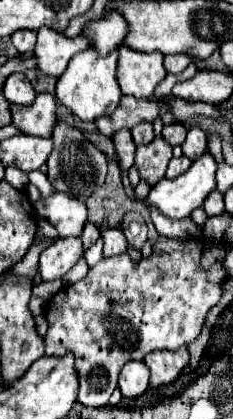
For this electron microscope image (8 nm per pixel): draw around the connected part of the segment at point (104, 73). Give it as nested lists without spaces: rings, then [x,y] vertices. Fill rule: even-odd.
[[[95,49],[75,53],[69,59],[69,65],[63,71],[63,75],[57,77],[55,85],[57,101],[63,103],[67,109],[71,109],[81,121],[95,121],[101,115],[113,113],[115,107],[119,105],[119,97],[123,95],[115,81],[115,69],[117,69],[117,51],[107,53],[107,57],[99,55]]]

